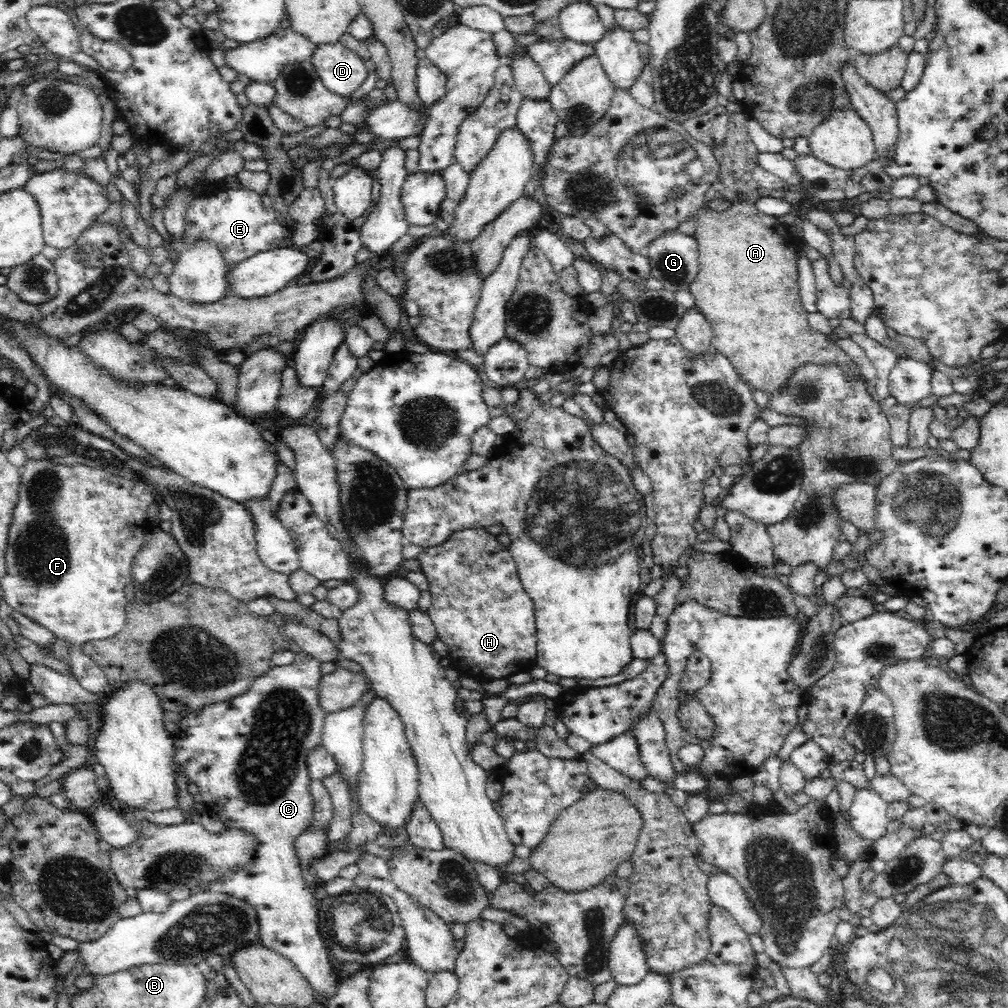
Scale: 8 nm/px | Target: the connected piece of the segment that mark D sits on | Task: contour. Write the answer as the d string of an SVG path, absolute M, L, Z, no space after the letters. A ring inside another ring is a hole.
M340 41L318 45L310 59L326 88L340 96L352 94L368 76L364 60Z

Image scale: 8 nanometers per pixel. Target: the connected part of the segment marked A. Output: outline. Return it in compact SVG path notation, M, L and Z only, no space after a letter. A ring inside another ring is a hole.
M746 112L729 113L725 144L712 146L715 158L720 163L720 173L705 194L706 204L696 214L696 231L693 237L698 241L699 271L696 280L690 284L689 292L695 298L698 311L704 313L712 325L711 346L728 357L737 375L744 382L766 395L786 388L786 382L792 372L798 366L810 362L837 364L845 372L846 380L863 378L858 365L850 356L834 344L832 339L812 329L808 323L808 311L802 306L798 283L801 274L797 265L800 238L794 236L788 226L781 224L778 218L762 214L755 208L755 203L761 196L752 172L758 165L759 153L748 132L749 119L750 116ZM739 193L746 195L744 202L738 200ZM715 198L725 198L732 202L732 206L724 212L715 212L707 204Z

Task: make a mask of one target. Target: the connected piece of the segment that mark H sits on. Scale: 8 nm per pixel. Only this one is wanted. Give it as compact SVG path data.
M484 527L480 528L467 528L458 532L453 532L448 540L435 547L428 547L423 549L417 558L421 564L421 572L424 573L428 582L428 591L431 594L431 605L429 607L428 615L436 625L439 640L448 646L446 653L452 666L460 669L461 675L469 675L478 681L496 680L498 677L508 678L515 673L526 673L534 666L537 656L537 629L535 624L536 609L534 608L534 601L532 597L524 590L522 586L518 567L514 557L512 557L510 547L502 545L497 539L496 535L488 533Z

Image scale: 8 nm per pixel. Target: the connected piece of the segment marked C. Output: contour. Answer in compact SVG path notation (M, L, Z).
M303 651L298 652L292 664L270 668L241 696L183 715L180 726L172 733L175 748L172 769L176 774L186 774L198 786L207 813L219 814L225 821L226 830L244 829L258 839L252 860L248 860L242 868L230 868L228 874L208 883L205 890L229 894L254 908L259 922L259 942L287 958L319 994L320 1003L336 994L339 979L334 976L335 963L319 931L318 895L304 881L294 840L308 828L314 814L307 759L310 750L322 742L325 714L319 698L322 676L321 663Z

